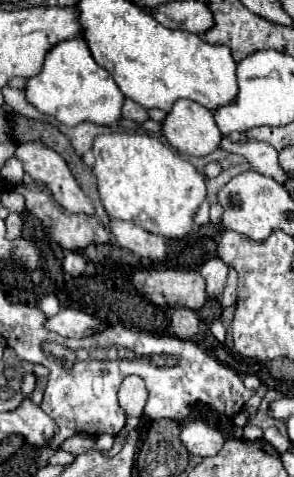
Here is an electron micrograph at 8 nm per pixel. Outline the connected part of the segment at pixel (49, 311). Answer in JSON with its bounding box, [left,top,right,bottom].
[39,294,61,318]

